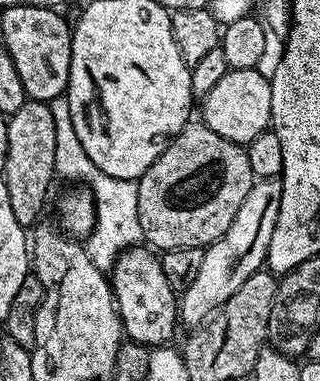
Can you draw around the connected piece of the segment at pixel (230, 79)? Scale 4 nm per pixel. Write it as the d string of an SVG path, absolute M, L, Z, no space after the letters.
M228 69L225 76L213 87L213 91L201 98L201 105L202 124L217 131L221 139L229 139L245 147L253 139L257 139L257 135L268 132L271 128L271 79L259 74L257 69Z

